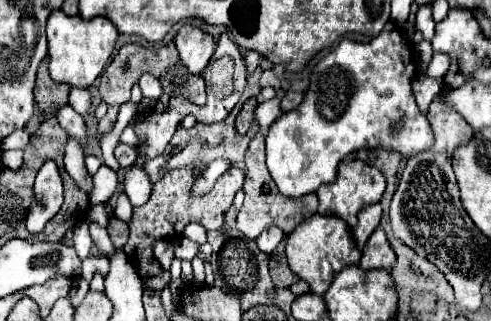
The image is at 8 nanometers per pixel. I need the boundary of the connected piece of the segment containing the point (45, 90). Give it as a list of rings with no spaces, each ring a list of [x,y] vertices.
[[[45,58],[45,62],[39,66],[39,74],[35,82],[35,102],[43,114],[59,112],[63,106],[67,106],[67,96],[69,96],[69,86],[53,82],[49,78],[47,66],[49,62]]]

